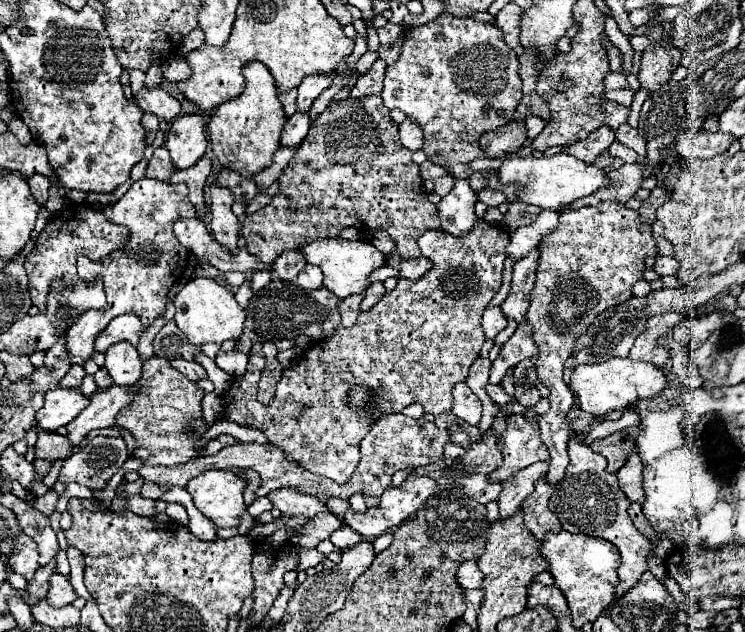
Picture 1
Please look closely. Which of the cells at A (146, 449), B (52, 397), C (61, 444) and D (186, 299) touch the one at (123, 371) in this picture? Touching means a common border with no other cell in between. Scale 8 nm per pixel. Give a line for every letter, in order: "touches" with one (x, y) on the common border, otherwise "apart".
A: touches (141, 372)
B: apart
C: apart
D: apart

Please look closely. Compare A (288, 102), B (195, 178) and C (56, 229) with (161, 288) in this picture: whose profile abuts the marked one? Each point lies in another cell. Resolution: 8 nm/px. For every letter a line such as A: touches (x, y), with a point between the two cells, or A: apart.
A: apart
B: touches (187, 195)
C: touches (110, 253)

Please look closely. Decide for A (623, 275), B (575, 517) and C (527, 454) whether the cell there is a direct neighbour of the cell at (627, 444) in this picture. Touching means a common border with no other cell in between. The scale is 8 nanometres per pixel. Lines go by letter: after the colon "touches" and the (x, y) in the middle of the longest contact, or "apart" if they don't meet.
A: apart
B: touches (601, 456)
C: apart

